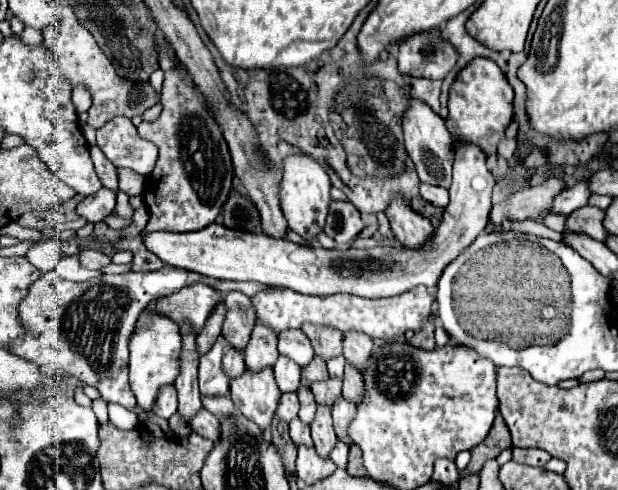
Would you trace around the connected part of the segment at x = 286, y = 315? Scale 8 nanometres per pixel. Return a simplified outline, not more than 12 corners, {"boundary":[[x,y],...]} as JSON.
{"boundary":[[425,287],[395,297],[271,289],[253,299],[273,331],[321,323],[391,341],[433,313]]}

